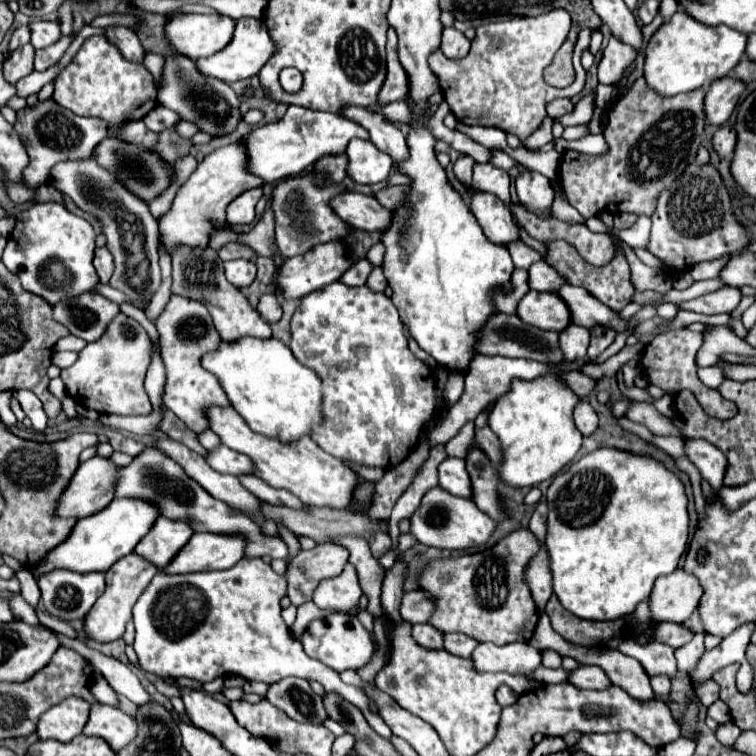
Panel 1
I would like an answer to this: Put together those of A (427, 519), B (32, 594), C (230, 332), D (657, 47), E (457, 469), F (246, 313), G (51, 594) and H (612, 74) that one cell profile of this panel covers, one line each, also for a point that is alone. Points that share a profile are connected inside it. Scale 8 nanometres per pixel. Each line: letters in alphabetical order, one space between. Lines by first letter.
A
B
C F
D
E
G
H

